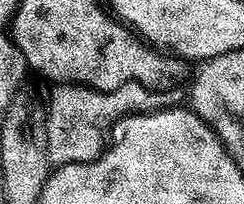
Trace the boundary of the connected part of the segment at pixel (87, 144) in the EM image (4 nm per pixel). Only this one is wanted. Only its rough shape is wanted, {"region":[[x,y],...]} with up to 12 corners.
{"region":[[56,84],[46,102],[52,166],[103,154],[129,113],[180,104],[178,88]]}

